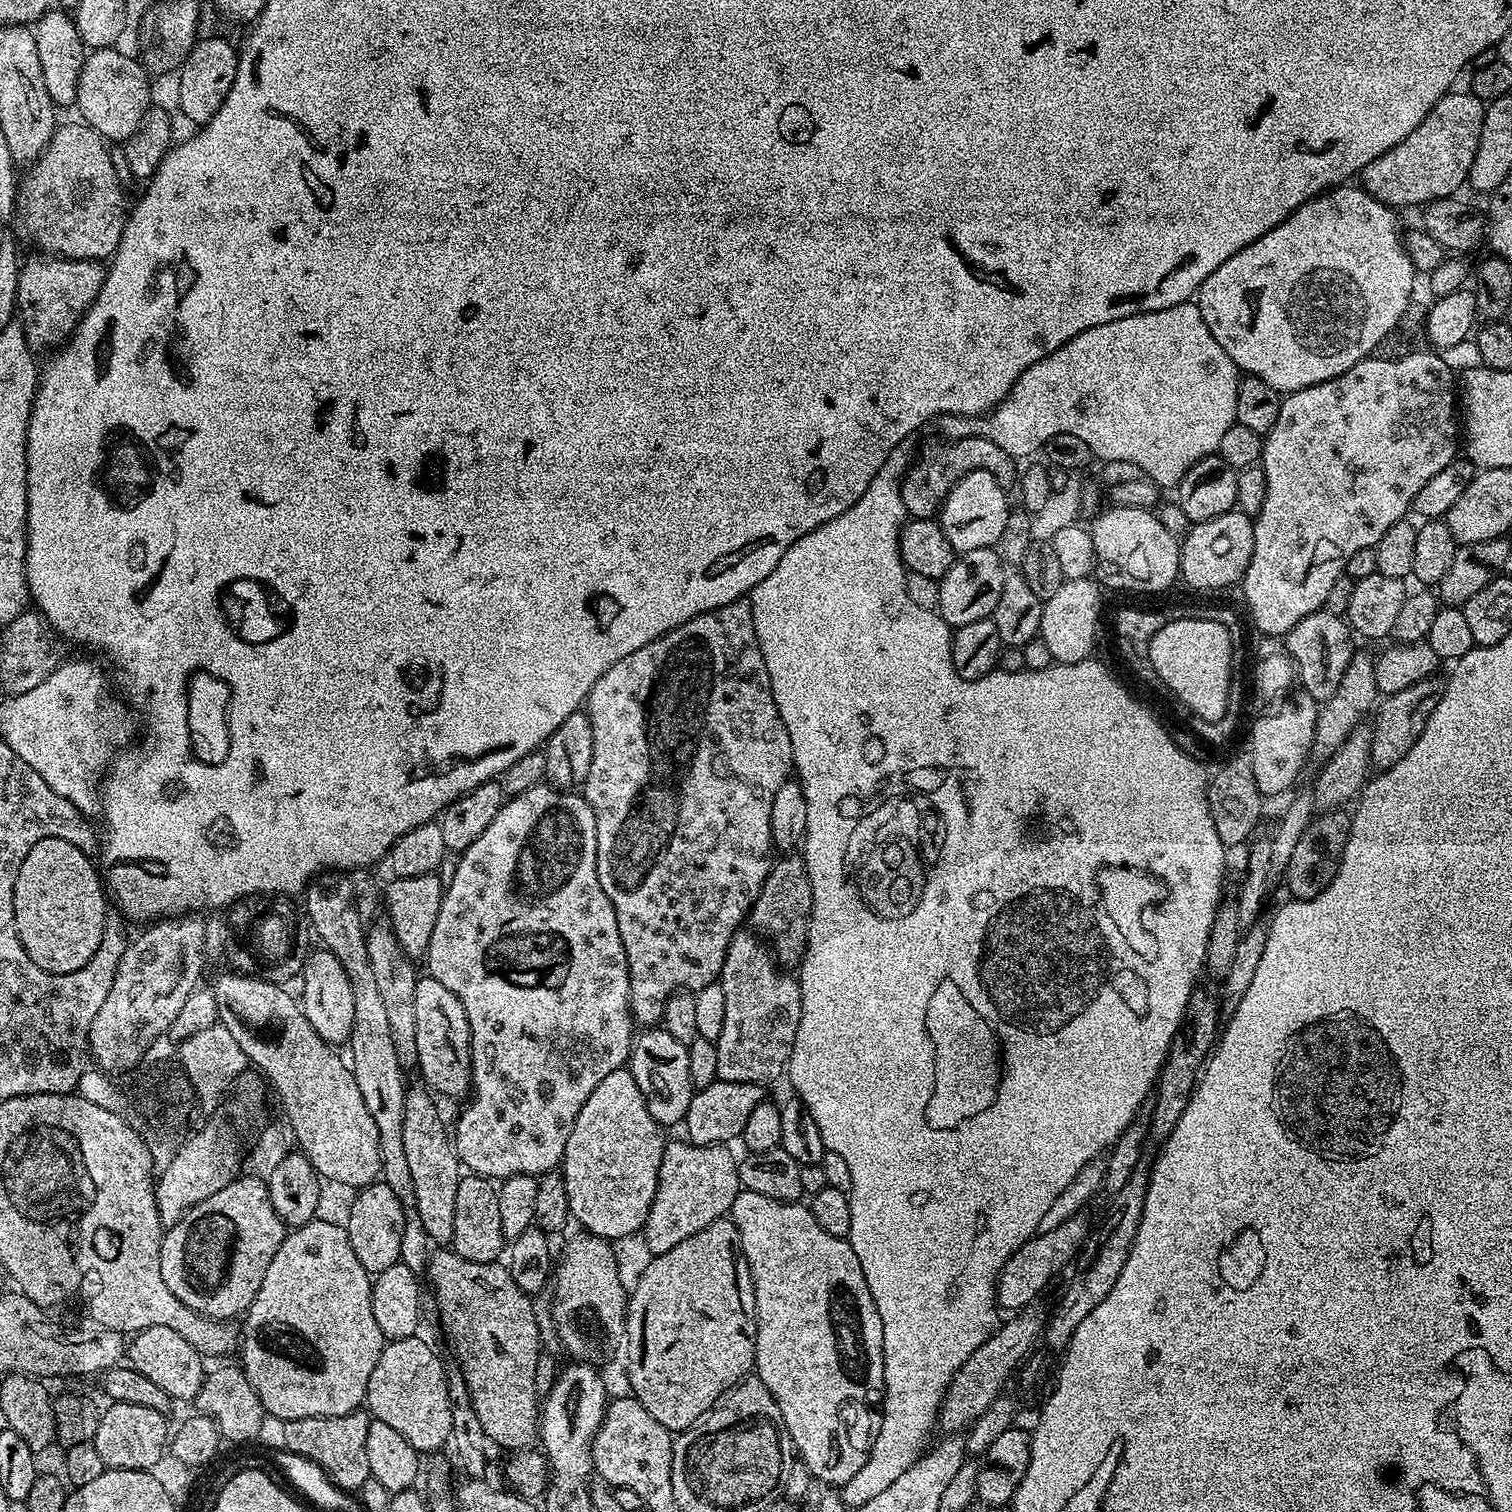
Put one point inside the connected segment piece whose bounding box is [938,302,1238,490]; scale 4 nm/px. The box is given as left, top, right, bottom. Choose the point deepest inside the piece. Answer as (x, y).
(1155, 389)

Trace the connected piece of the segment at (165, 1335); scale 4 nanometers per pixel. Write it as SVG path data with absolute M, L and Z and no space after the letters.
M146 1326L146 1330L135 1333L126 1344L126 1360L138 1374L150 1378L161 1390L166 1390L169 1401L195 1401L198 1390L202 1390L202 1382L206 1375L205 1357L178 1330L170 1330L170 1326Z

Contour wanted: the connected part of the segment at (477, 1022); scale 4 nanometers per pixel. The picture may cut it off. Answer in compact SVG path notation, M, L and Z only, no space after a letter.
M547 782L536 784L517 796L505 799L504 805L494 814L494 822L474 838L466 851L459 853L452 881L447 881L444 897L438 910L438 922L430 934L430 946L426 953L427 975L433 976L446 990L450 990L462 1002L472 1035L472 1086L470 1099L464 1113L456 1120L454 1143L461 1165L469 1173L495 1178L503 1182L510 1176L535 1176L537 1178L561 1167L566 1141L578 1118L578 1110L586 1106L586 1098L594 1094L594 1086L614 1070L625 1067L632 1055L634 1021L628 1007L630 974L626 950L622 946L622 934L618 932L618 918L602 882L596 873L596 847L598 826L596 815L588 801L576 790L553 788Z

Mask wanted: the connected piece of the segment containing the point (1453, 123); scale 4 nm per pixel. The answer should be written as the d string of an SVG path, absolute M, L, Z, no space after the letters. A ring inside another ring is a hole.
M1471 91L1449 92L1402 142L1398 142L1398 146L1374 158L1374 162L1359 173L1358 180L1364 191L1397 210L1412 208L1415 204L1427 206L1433 200L1455 197L1459 193L1456 191L1465 187L1470 166L1474 166L1474 150L1478 150L1485 107L1485 101L1472 95Z

